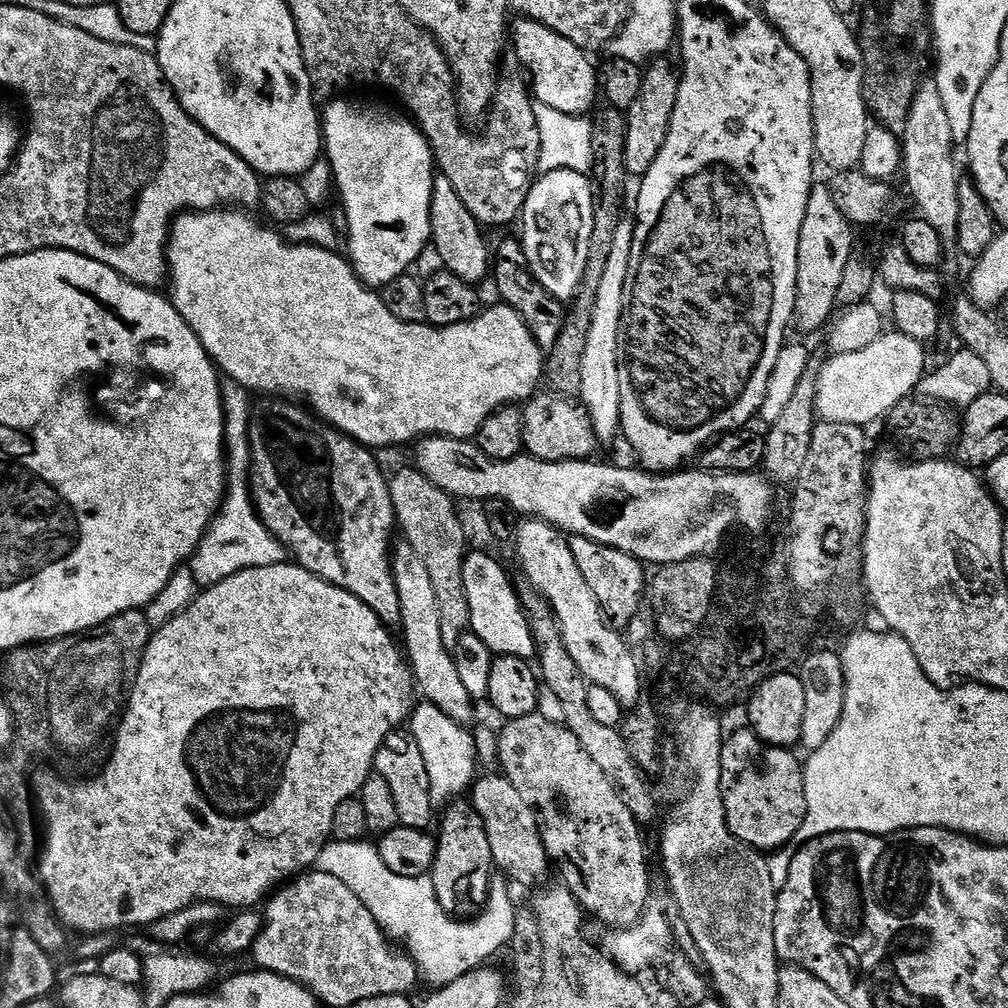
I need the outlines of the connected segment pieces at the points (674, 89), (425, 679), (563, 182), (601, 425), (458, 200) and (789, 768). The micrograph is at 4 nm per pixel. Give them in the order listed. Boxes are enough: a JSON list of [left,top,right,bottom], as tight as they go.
[[626,58,681,178],[392,542,474,726],[522,170,594,301],[579,219,635,445],[430,175,490,286],[720,730,806,850]]

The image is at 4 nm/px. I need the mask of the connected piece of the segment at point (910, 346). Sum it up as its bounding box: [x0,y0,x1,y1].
[817,330,926,426]

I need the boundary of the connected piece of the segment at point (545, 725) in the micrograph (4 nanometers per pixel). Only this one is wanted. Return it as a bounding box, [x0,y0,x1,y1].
[498,714,652,926]

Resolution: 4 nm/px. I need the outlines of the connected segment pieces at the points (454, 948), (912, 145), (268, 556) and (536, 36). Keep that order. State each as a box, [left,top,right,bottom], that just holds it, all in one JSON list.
[[315,839,518,986],[902,82,962,253],[190,379,290,590],[510,18,598,116]]

